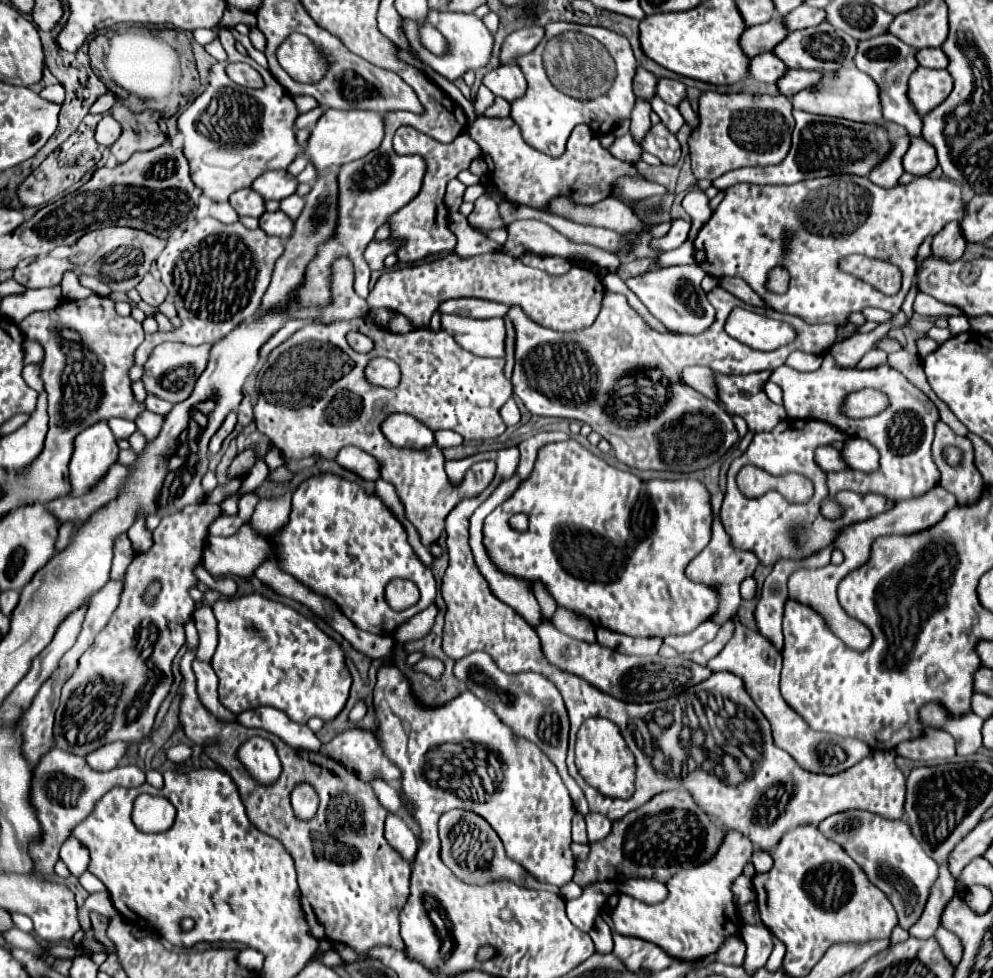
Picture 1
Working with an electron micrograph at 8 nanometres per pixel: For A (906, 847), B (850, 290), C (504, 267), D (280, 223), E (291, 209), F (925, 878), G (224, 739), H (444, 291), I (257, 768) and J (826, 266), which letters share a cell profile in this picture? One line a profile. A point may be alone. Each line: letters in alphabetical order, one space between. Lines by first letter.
A F
B J
C H
D
E
G
I

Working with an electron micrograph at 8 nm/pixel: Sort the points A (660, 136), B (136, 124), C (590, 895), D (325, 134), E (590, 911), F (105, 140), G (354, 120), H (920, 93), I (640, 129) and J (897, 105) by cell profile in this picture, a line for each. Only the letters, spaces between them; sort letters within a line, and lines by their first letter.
A
B
C E
D G
F
H
I
J

